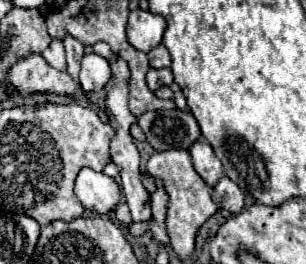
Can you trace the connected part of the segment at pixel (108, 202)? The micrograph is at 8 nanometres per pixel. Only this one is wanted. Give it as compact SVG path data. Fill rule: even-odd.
M82 168L74 192L82 206L94 214L110 214L120 202L120 186L114 178L108 178L102 172L94 172L92 168Z

